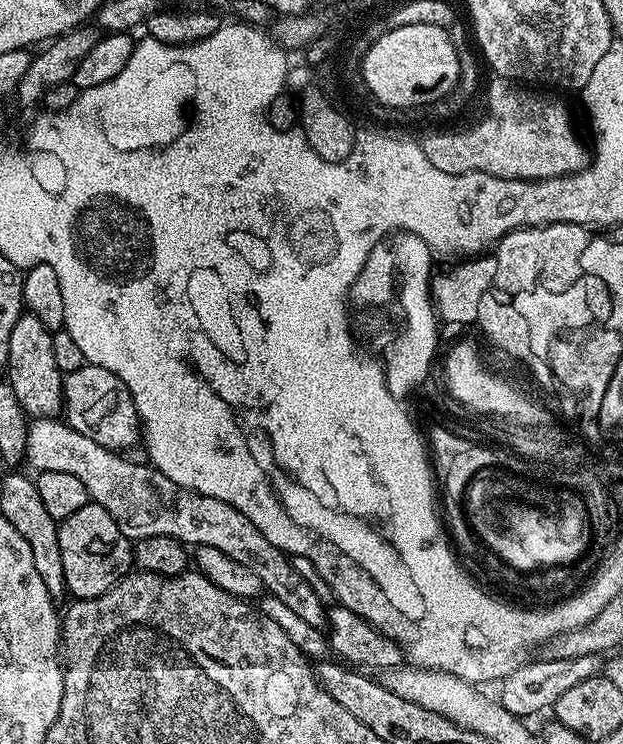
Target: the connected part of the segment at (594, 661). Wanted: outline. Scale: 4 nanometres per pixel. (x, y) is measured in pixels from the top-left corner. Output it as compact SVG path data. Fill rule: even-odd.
M582 654L574 658L558 658L552 656L548 660L536 660L525 662L516 668L508 676L504 677L499 685L500 695L498 701L502 707L514 716L529 718L539 712L555 709L558 698L566 694L566 690L578 686L578 682L586 682L586 678L594 678L601 675L602 660L597 654Z

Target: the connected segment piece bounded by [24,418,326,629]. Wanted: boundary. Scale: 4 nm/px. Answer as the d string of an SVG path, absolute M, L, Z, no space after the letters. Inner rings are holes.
M36 418L28 425L24 451L26 464L36 472L63 470L66 474L74 474L74 478L86 486L89 501L107 510L120 523L122 534L126 534L128 540L135 542L151 536L169 536L181 540L185 546L214 546L214 550L222 550L222 554L230 554L234 562L242 562L242 566L254 570L254 574L262 578L267 595L286 602L286 606L310 622L310 626L325 627L326 608L318 594L314 594L306 578L294 570L291 559L274 547L246 514L226 502L218 502L218 498L197 496L174 482L159 480L155 468L144 462L135 464L124 456L127 455L98 446L94 438L78 434L78 430L60 418Z

